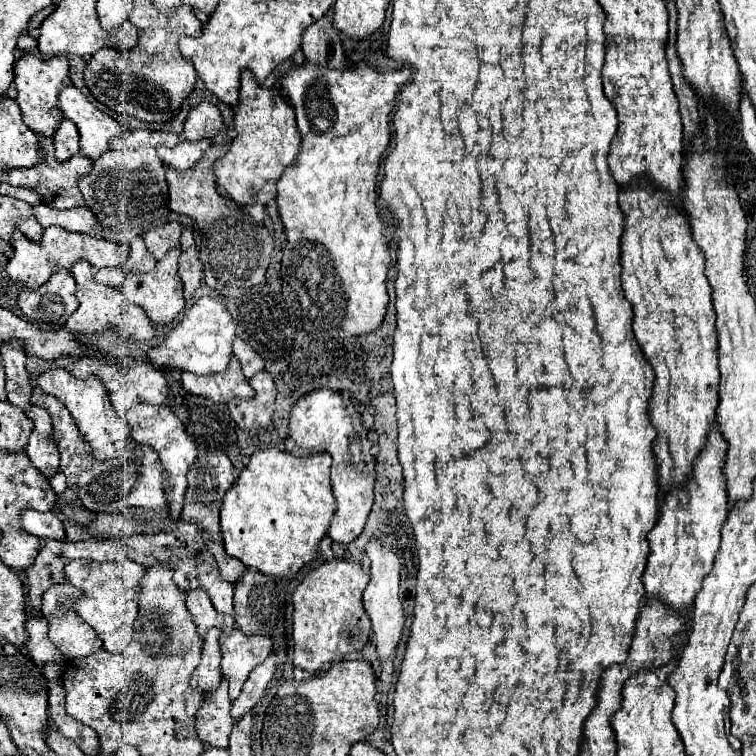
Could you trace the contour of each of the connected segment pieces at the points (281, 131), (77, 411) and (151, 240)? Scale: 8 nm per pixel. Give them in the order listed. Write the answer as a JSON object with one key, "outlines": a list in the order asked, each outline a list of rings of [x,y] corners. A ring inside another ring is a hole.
{"outlines":[[[[244,69],[234,125],[238,133],[236,139],[230,143],[228,153],[214,163],[218,187],[226,191],[226,195],[238,205],[268,205],[276,199],[276,181],[300,151],[300,133],[294,109],[278,90],[260,87],[254,79],[254,73],[250,69]]],[[[50,369],[50,371],[42,373],[36,383],[44,393],[48,393],[64,403],[64,407],[70,411],[74,423],[78,425],[82,437],[88,441],[88,445],[92,449],[90,453],[94,459],[104,461],[104,459],[118,459],[124,455],[126,447],[132,441],[132,431],[130,431],[128,423],[124,419],[120,419],[120,415],[116,415],[116,411],[112,411],[112,403],[108,399],[108,393],[104,391],[104,385],[100,383],[100,379],[96,379],[96,377],[76,379],[66,369]]],[[[176,221],[172,223],[164,223],[152,231],[148,231],[144,235],[144,243],[148,247],[148,251],[156,257],[156,259],[162,259],[170,249],[174,247],[180,247],[180,235],[182,235],[184,227]]]]}

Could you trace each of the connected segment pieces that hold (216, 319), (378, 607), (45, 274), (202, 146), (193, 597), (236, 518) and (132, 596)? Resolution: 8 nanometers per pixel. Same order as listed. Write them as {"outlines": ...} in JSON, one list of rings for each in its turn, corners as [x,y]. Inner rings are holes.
{"outlines":[[[[202,295],[194,301],[194,305],[188,309],[184,319],[174,327],[168,337],[162,341],[162,345],[154,345],[148,351],[148,359],[154,365],[164,367],[176,367],[182,371],[190,371],[196,375],[208,375],[208,373],[224,373],[232,359],[232,341],[234,341],[234,319],[226,311],[222,303],[216,299]]],[[[372,541],[366,547],[366,555],[372,561],[372,579],[364,591],[364,607],[366,613],[372,619],[372,631],[374,631],[374,645],[376,645],[376,653],[378,659],[388,661],[394,659],[394,651],[400,643],[402,631],[404,631],[404,611],[402,611],[402,603],[398,599],[398,585],[400,585],[400,563],[398,557],[386,549],[380,541]]],[[[48,227],[44,231],[44,235],[42,235],[42,243],[32,243],[30,239],[24,239],[24,235],[20,235],[16,231],[12,247],[14,247],[14,257],[6,265],[6,273],[8,273],[8,277],[12,281],[16,281],[18,285],[26,285],[28,289],[38,289],[58,269],[64,269],[64,271],[70,273],[74,263],[78,263],[80,259],[88,261],[96,269],[122,267],[126,263],[126,259],[128,259],[128,249],[118,245],[118,243],[108,243],[104,239],[98,239],[98,237],[92,237],[92,235],[84,235],[84,233],[64,231],[62,227]]],[[[182,139],[174,149],[160,147],[158,155],[168,167],[174,167],[176,171],[184,173],[184,171],[188,171],[200,163],[208,145],[210,145],[208,139],[202,139],[200,143],[188,143],[186,139]]],[[[188,591],[186,607],[188,607],[202,639],[206,637],[208,629],[212,629],[212,627],[222,629],[222,633],[226,633],[226,635],[234,631],[234,617],[216,613],[212,607],[212,601],[208,599],[208,595],[204,595],[204,591]]],[[[274,447],[256,451],[250,457],[248,467],[244,467],[232,489],[228,489],[224,495],[220,527],[226,553],[240,559],[248,569],[260,571],[268,577],[294,577],[306,563],[314,561],[318,545],[328,533],[332,515],[336,511],[336,501],[330,487],[330,463],[332,457],[328,453],[298,459]]],[[[74,559],[64,569],[66,579],[74,587],[82,587],[84,597],[80,597],[74,605],[76,613],[94,627],[96,635],[102,639],[104,649],[108,653],[122,653],[128,643],[132,641],[132,625],[138,617],[138,595],[140,595],[140,581],[146,573],[146,569],[132,561],[122,559],[114,563],[96,563],[88,559]]]]}

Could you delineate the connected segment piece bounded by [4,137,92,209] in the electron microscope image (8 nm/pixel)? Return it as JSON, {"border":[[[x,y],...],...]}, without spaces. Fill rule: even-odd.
{"border":[[[40,137],[40,147],[44,147],[44,153],[46,153],[46,161],[40,163],[40,167],[32,167],[30,171],[8,171],[6,173],[6,181],[10,185],[16,185],[16,187],[26,187],[26,189],[32,189],[40,195],[42,203],[48,205],[48,207],[54,207],[54,209],[74,209],[74,207],[82,207],[84,205],[84,199],[78,191],[78,179],[88,175],[92,171],[92,161],[84,155],[74,155],[70,159],[70,163],[56,163],[56,157],[52,155],[52,139],[44,139]]]}

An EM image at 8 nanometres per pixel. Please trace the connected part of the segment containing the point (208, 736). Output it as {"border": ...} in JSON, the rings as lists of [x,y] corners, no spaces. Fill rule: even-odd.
{"border":[[[222,679],[220,687],[212,691],[212,695],[206,695],[206,701],[196,717],[196,733],[202,743],[220,749],[228,747],[228,735],[234,723],[230,717],[230,707],[232,701],[228,697],[228,681]]]}

